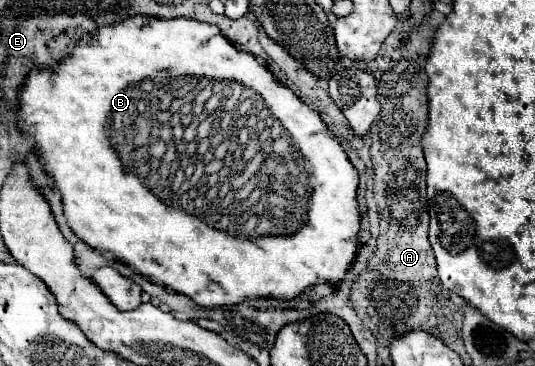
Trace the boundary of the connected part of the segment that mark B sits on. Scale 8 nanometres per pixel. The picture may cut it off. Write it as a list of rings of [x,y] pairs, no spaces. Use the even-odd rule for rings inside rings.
[[[132,16],[116,24],[106,24],[98,32],[84,34],[72,48],[72,54],[62,58],[58,66],[34,66],[28,72],[24,86],[20,86],[18,126],[20,132],[34,136],[40,164],[54,184],[58,184],[56,188],[62,196],[68,226],[82,242],[102,254],[112,254],[130,264],[152,282],[164,284],[174,292],[192,298],[202,308],[238,304],[248,298],[264,296],[290,300],[312,284],[342,280],[348,266],[354,262],[360,244],[360,214],[356,202],[358,174],[338,138],[326,128],[320,116],[308,104],[300,102],[290,88],[280,84],[264,64],[260,64],[250,52],[238,50],[228,42],[218,26],[186,18],[164,20]]]

